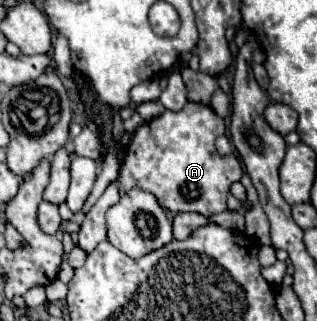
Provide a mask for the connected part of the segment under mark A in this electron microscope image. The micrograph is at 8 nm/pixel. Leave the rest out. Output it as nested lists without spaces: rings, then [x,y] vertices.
[[[188,102],[180,112],[170,112],[166,110],[164,114],[160,114],[156,118],[156,122],[146,122],[142,124],[134,136],[132,142],[126,150],[124,156],[124,164],[120,170],[120,178],[118,178],[118,186],[120,192],[128,192],[132,188],[142,188],[152,192],[158,200],[162,208],[168,208],[172,214],[178,212],[198,212],[202,216],[210,216],[210,214],[218,214],[226,210],[226,194],[232,186],[232,182],[242,178],[242,166],[238,162],[236,156],[228,156],[222,158],[216,152],[216,138],[222,136],[226,130],[224,120],[206,104],[200,102]]]

